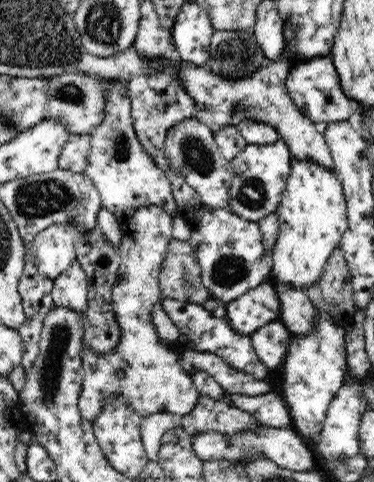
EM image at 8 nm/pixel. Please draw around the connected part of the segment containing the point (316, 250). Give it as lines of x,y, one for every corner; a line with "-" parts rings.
310,158
292,159
290,169
276,211
281,229
272,249
269,282
284,283
305,290
322,277
330,255
339,248
340,241
348,230
349,222
342,182
335,172

